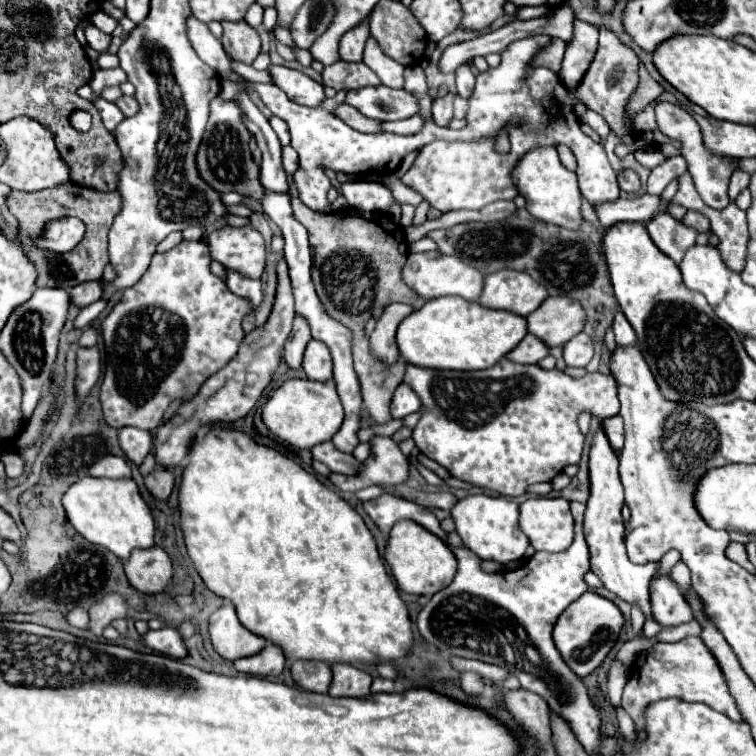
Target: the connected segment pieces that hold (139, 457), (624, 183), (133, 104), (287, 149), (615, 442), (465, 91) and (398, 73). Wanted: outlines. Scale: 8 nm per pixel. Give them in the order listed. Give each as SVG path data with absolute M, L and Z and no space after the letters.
M124 426L120 428L120 446L132 462L142 464L144 456L150 450L150 432L134 426Z
M624 170L622 174L618 174L618 182L620 182L620 188L622 188L624 192L628 192L628 194L640 190L640 178L638 178L638 174L632 172L632 170Z
M122 96L116 100L116 106L124 112L124 116L134 116L140 110L140 104L134 96Z
M284 146L282 148L282 164L284 164L284 172L288 176L292 176L296 172L296 168L298 168L298 154L294 152L292 146Z
M614 416L614 418L606 418L602 422L604 432L612 444L614 450L622 450L624 448L624 426L622 426L622 418Z
M468 64L458 66L458 70L456 70L456 86L458 86L458 96L460 98L470 98L472 96L474 82L476 82L476 76L472 74L470 66Z
M369 36L366 41L363 62L378 74L382 84L392 86L392 88L402 88L404 86L404 66L394 62L392 58L388 58L380 50L380 46L372 36Z

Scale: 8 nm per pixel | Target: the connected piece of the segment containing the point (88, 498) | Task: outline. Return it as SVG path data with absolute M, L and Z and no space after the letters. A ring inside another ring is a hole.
M82 478L68 488L62 504L70 524L78 534L82 534L90 544L114 552L114 556L124 562L130 558L132 550L154 546L154 518L134 480Z

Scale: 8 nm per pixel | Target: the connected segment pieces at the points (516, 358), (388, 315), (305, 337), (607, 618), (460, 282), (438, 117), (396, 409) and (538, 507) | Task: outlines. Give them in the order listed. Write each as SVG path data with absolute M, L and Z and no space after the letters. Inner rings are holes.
M528 334L512 352L506 354L506 358L516 364L536 364L546 354L548 354L548 346L544 346L536 336Z
M390 304L384 308L382 316L376 320L376 328L370 334L370 352L384 366L396 364L398 348L394 344L398 324L412 312L408 304Z
M296 316L294 318L294 328L286 340L286 346L284 346L284 360L290 368L300 368L302 366L302 356L304 356L304 350L306 350L306 344L310 342L310 326L308 322L304 320L304 316Z
M586 592L582 598L578 598L574 604L570 604L560 614L560 618L554 624L552 638L554 638L554 646L558 648L562 660L570 666L570 670L578 678L584 678L592 670L596 670L600 666L600 662L606 658L606 654L614 646L622 626L624 626L624 616L610 600L606 600L594 592Z
M438 250L408 254L408 260L402 268L402 280L410 290L414 290L424 300L452 294L452 296L462 296L468 302L474 302L480 298L484 284L484 276L476 268L470 268L468 264L462 264L462 260L458 260L456 256L446 256Z
M446 94L442 98L432 100L432 118L436 120L438 126L446 126L448 120L452 118L452 102L456 94Z
M400 384L394 392L394 398L392 398L392 418L404 418L412 412L418 412L420 410L420 398L416 396L416 392L408 386L408 384Z
M528 498L520 504L518 524L534 550L562 552L574 538L574 518L570 514L570 502L564 498Z

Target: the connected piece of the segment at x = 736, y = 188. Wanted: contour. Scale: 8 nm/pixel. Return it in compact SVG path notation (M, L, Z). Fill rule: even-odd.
M736 170L736 172L732 174L728 187L730 201L735 201L738 194L748 186L748 182L750 182L750 174L748 174L748 172L744 172L744 170Z

